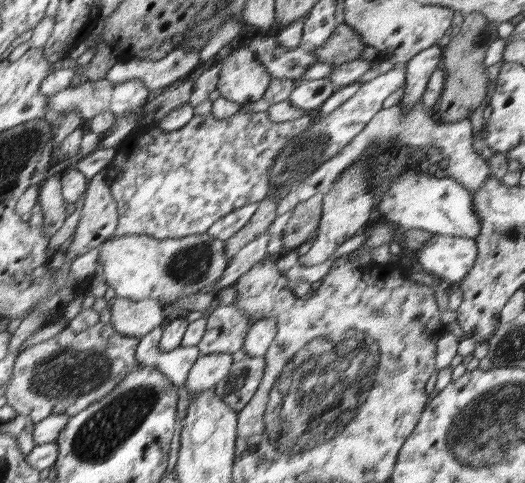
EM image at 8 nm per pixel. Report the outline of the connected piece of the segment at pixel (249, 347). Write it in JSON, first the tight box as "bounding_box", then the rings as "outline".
{"bounding_box":[243,318,278,357],"outline":[[[262,318],[250,326],[246,335],[243,350],[247,357],[264,357],[278,332],[276,318]]]}

